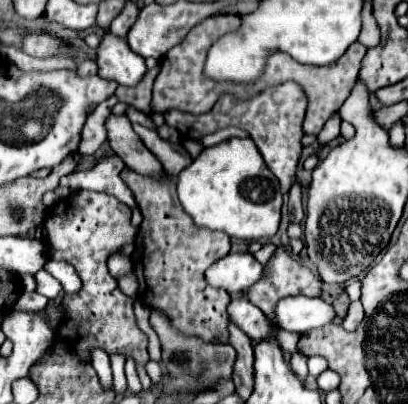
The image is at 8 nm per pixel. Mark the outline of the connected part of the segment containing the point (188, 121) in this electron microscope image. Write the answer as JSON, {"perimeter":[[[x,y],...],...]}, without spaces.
{"perimeter":[[[288,81],[278,87],[270,87],[270,89],[262,91],[260,95],[256,95],[250,101],[236,101],[230,95],[222,95],[216,101],[216,105],[212,107],[212,111],[208,111],[206,115],[198,115],[198,117],[184,113],[184,111],[166,111],[164,121],[166,121],[166,125],[176,127],[184,137],[194,137],[194,139],[214,133],[218,129],[230,127],[230,125],[248,131],[250,137],[254,139],[256,147],[260,149],[266,165],[280,179],[280,189],[286,195],[296,179],[296,169],[298,169],[298,161],[300,161],[300,153],[302,153],[300,139],[304,137],[302,121],[304,121],[306,107],[308,107],[308,97],[306,97],[304,89],[296,81]]]}

